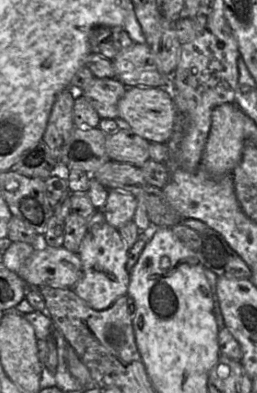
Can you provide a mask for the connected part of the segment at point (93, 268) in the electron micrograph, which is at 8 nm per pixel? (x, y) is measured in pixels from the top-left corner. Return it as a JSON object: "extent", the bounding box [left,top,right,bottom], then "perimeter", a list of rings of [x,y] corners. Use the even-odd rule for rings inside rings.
{"extent":[74,222,130,310],"perimeter":[[[107,222],[95,225],[86,233],[77,253],[82,263],[83,275],[74,285],[74,292],[94,310],[105,310],[111,307],[119,297],[128,293],[130,282],[130,273],[126,269],[128,253],[127,245],[118,229],[112,227]]]}

